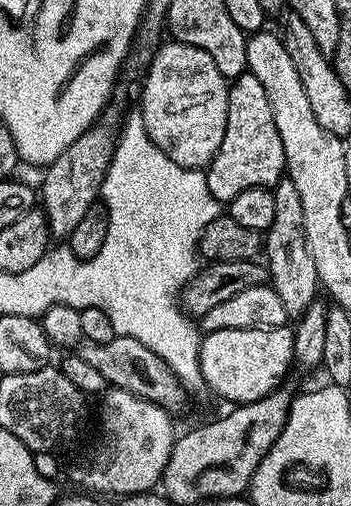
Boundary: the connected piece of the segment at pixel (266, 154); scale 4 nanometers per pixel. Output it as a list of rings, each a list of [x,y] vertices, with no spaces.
[[[249,71],[230,81],[229,110],[225,122],[225,138],[205,171],[209,182],[209,194],[220,202],[229,202],[241,190],[253,186],[271,188],[284,179],[287,159],[281,146],[281,134],[277,134],[277,122],[273,122],[273,110],[269,110],[269,98],[265,98],[265,86],[253,78]]]

